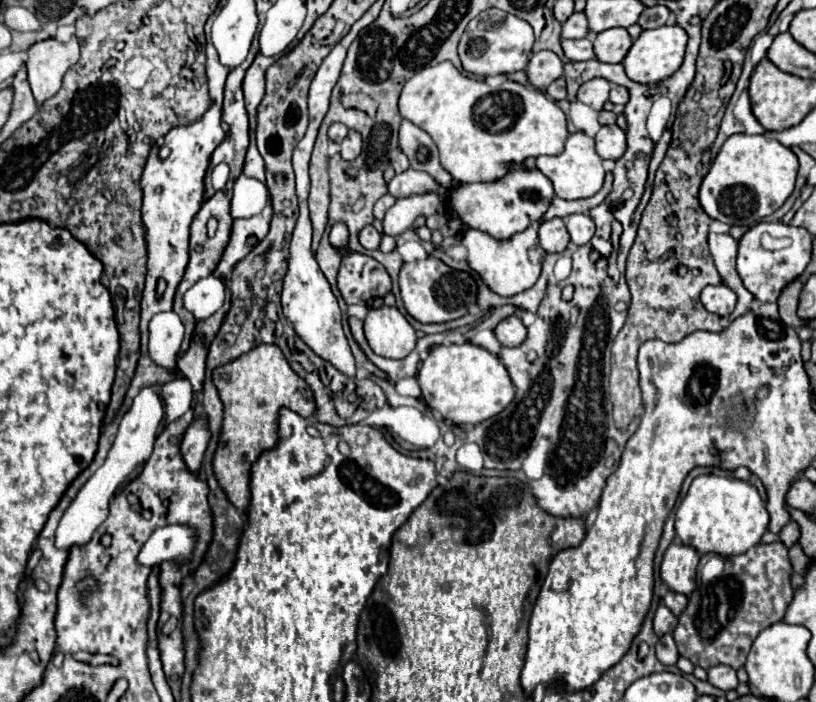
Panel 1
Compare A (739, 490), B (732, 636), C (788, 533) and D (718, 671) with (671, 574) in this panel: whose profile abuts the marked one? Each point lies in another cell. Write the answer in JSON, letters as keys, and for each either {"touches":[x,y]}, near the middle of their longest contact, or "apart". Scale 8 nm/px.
{"A":{"touches":[690,545]},"B":{"touches":[693,589]},"C":"apart","D":"apart"}

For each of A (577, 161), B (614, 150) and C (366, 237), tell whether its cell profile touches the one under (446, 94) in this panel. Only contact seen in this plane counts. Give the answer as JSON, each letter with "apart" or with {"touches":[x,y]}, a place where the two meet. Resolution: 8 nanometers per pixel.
{"A":{"touches":[559,153]},"B":"apart","C":"apart"}

